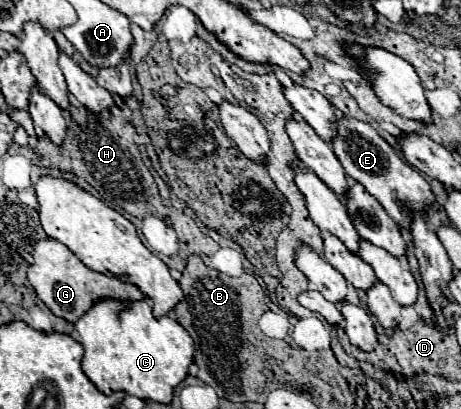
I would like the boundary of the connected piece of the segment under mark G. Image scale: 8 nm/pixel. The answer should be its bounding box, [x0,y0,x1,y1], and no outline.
[27,238,145,324]

